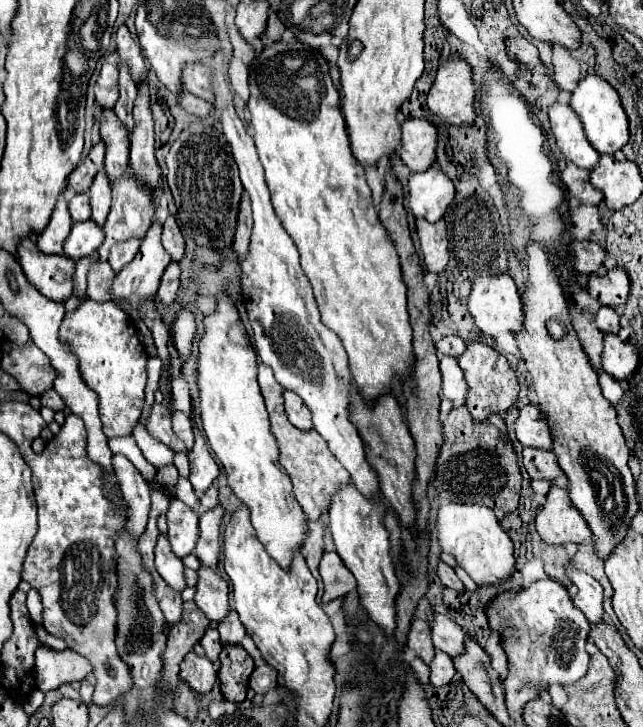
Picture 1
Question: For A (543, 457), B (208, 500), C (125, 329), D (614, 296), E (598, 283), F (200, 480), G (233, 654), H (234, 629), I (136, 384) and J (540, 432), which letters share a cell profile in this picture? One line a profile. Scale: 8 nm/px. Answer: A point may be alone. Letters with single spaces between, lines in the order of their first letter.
A
B
C I
D E
F
G
H
J

